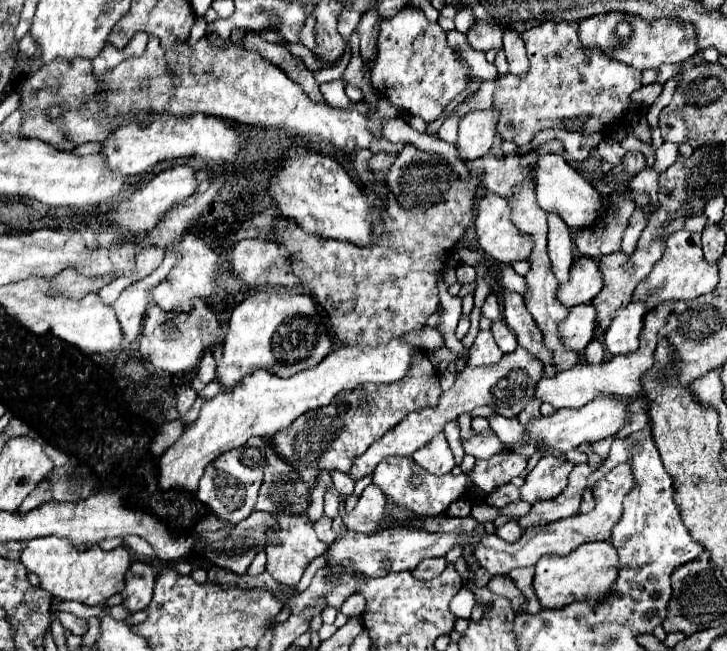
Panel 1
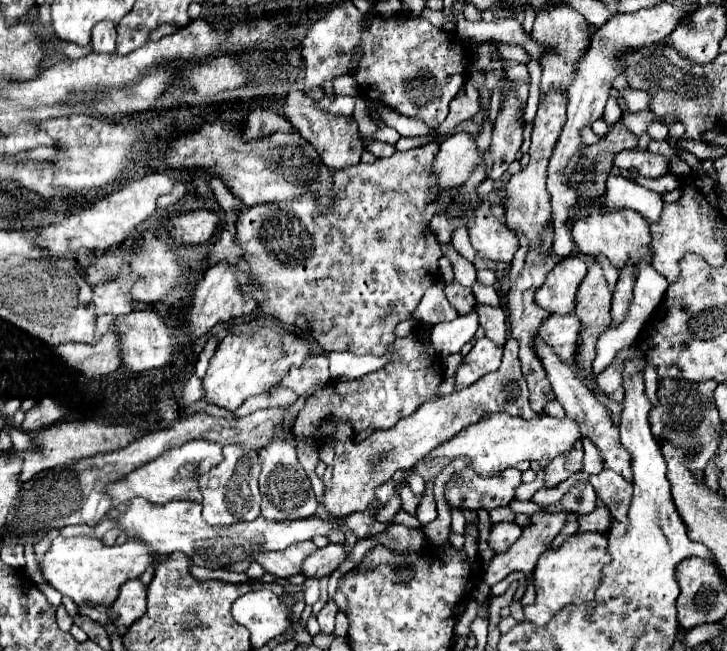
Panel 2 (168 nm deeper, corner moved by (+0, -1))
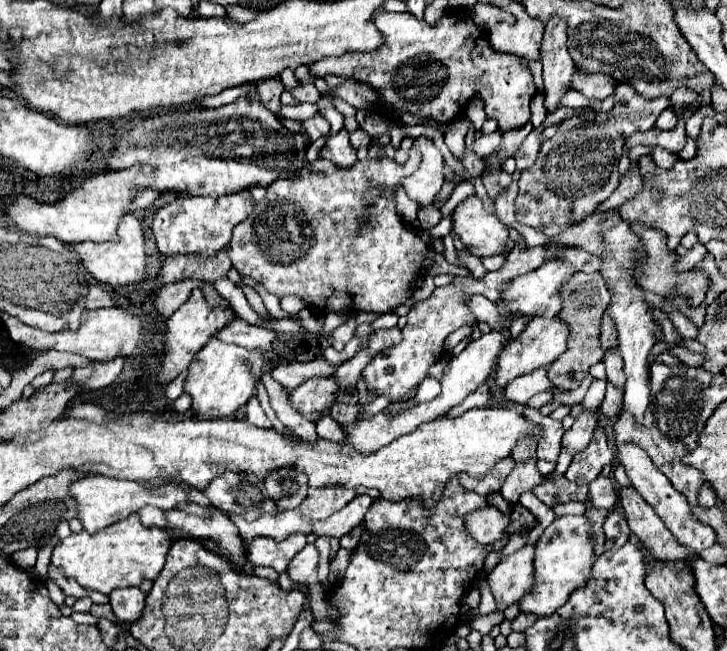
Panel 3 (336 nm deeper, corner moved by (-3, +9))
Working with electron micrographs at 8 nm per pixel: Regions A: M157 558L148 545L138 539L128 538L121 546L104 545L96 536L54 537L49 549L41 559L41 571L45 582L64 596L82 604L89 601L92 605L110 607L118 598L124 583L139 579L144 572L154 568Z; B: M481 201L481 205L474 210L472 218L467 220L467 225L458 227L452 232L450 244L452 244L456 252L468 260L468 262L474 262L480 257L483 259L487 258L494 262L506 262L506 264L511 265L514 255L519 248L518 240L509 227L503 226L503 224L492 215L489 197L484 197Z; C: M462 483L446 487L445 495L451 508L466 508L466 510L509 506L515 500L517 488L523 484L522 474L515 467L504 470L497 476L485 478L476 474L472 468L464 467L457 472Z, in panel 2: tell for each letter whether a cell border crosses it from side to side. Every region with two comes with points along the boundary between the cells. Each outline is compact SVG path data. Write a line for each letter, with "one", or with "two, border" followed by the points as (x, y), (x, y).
A: one
B: two, border (467, 225), (470, 244), (478, 256)
C: one

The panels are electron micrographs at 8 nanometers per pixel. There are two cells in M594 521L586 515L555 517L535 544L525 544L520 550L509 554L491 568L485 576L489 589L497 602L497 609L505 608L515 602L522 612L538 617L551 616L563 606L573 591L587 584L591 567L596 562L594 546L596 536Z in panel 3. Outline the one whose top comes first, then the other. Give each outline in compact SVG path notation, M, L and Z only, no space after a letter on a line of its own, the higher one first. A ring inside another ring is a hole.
M568 515L555 517L535 543L534 575L535 585L520 600L522 612L535 614L538 617L551 616L563 606L573 591L587 584L591 567L596 562L594 546L596 536L593 531L594 521L586 515Z
M525 544L491 568L491 574L485 574L499 611L520 602L535 585L534 554L535 545Z

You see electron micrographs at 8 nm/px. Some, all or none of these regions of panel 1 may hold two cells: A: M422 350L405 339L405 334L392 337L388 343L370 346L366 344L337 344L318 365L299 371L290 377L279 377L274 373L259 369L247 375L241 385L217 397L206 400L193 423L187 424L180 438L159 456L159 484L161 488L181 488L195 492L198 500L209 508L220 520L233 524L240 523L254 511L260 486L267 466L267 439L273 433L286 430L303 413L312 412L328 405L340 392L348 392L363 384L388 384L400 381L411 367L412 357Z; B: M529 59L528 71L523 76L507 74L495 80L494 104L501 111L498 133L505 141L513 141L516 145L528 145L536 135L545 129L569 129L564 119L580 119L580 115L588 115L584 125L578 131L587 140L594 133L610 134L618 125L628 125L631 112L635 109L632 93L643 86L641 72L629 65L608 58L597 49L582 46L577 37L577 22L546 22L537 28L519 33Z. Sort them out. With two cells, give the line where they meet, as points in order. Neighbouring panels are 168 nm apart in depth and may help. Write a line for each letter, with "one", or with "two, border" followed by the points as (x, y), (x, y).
A: two, border (266, 439), (253, 435), (242, 446), (222, 452), (203, 470), (195, 491)
B: one

